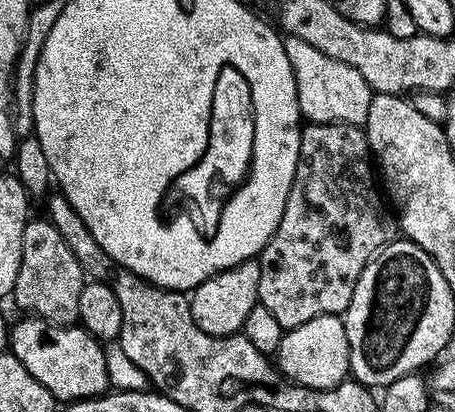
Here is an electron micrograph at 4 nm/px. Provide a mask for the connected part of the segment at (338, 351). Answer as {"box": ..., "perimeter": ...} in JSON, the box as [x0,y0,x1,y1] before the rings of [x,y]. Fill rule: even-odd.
{"box":[273,315,349,390],"perimeter":[[[342,315],[318,316],[301,326],[284,331],[281,346],[273,353],[274,363],[292,384],[324,390],[348,379],[349,338],[345,338]]]}

